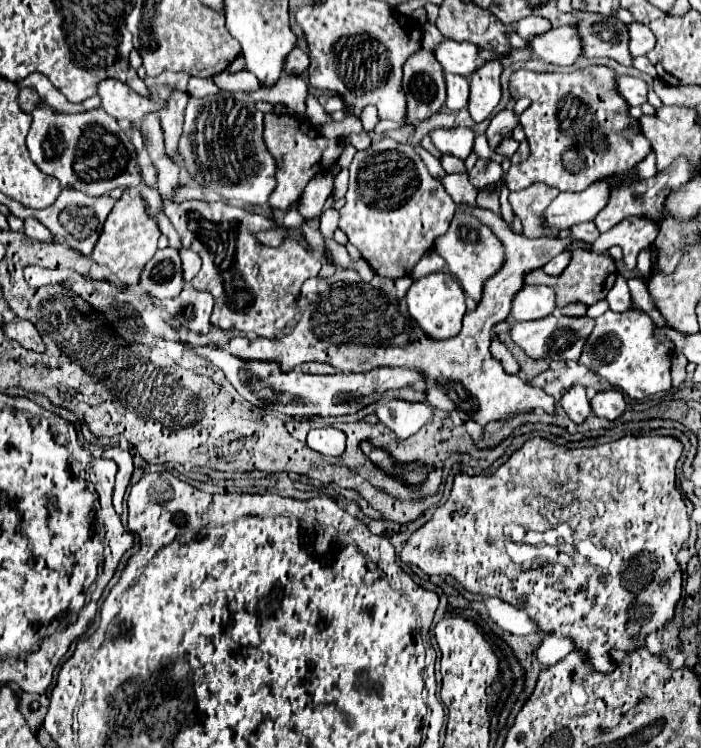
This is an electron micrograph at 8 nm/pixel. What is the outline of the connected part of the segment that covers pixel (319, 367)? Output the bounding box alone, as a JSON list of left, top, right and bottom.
[301,363,335,373]

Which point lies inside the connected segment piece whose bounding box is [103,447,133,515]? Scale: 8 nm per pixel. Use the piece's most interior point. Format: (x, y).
(123, 458)

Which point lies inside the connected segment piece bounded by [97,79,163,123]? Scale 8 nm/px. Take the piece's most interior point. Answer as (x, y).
(124, 104)

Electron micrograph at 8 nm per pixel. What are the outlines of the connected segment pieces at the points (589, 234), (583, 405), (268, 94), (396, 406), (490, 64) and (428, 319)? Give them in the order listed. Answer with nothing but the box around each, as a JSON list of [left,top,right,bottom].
[[573,221,599,241],[561,385,591,423],[250,73,307,117],[375,399,433,439],[469,59,503,121],[407,273,467,339]]

